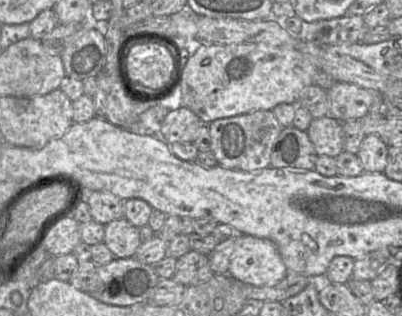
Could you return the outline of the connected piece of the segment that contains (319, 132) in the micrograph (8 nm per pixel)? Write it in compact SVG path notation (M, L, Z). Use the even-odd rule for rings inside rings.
M331 116L314 118L306 132L317 155L335 158L344 151L342 122L339 120Z

